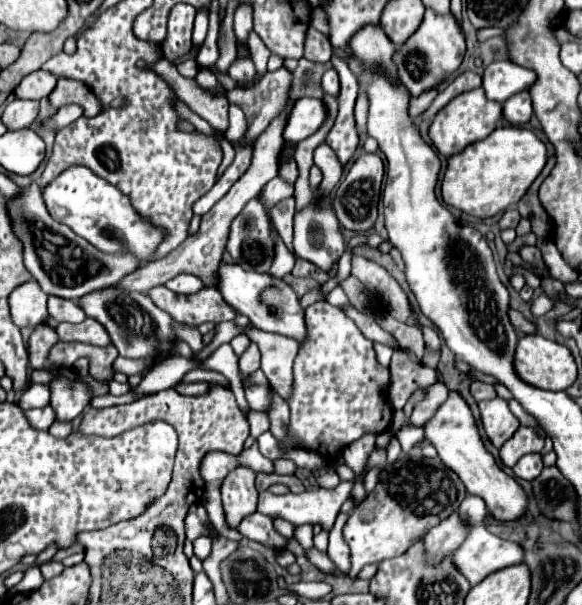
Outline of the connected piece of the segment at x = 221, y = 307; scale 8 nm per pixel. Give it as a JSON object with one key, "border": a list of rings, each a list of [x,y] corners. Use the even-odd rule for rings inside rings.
{"border":[[[154,287],[146,295],[150,295],[150,299],[174,321],[190,327],[198,327],[206,321],[232,321],[236,317],[236,311],[212,287],[204,287],[194,295],[178,295],[166,287]]]}

